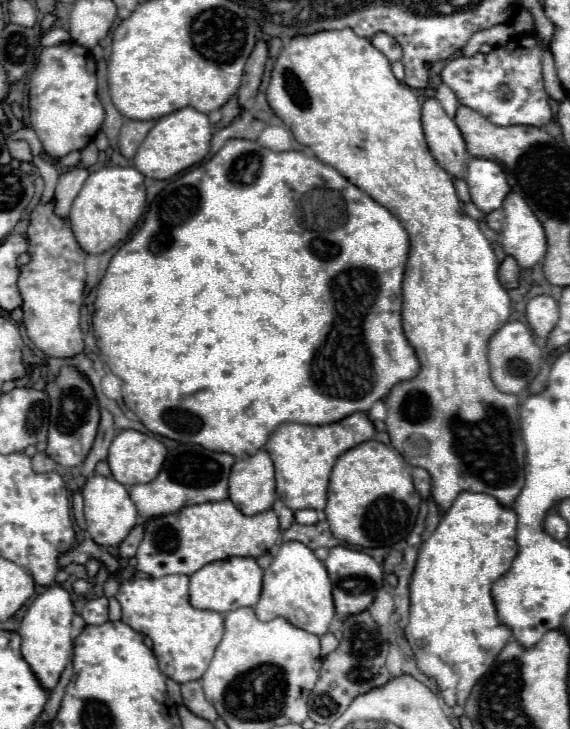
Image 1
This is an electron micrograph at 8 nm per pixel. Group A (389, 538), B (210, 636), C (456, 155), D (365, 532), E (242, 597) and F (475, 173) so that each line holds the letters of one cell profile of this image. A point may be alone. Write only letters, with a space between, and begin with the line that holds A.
A D
B
C
E
F

